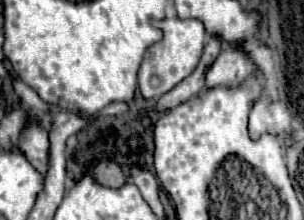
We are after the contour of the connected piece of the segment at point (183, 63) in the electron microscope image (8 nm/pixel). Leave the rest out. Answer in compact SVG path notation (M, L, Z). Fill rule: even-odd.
M165 18L163 22L159 22L159 28L163 30L163 40L153 44L151 48L147 48L147 54L143 58L143 64L139 68L139 88L141 94L145 98L161 98L165 92L169 92L173 86L177 86L183 78L187 78L187 74L191 74L191 70L195 70L201 52L203 52L203 44L205 44L205 26L199 20L181 20L181 18ZM151 76L161 76L163 84L153 88L149 84Z

